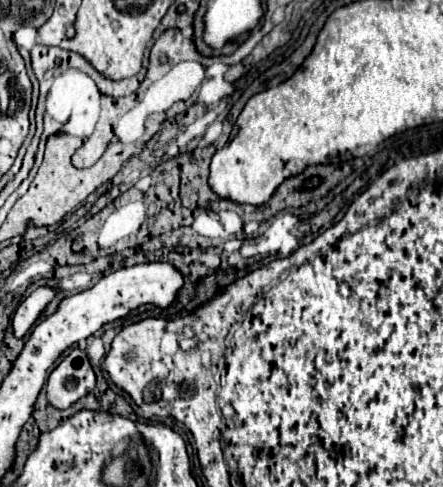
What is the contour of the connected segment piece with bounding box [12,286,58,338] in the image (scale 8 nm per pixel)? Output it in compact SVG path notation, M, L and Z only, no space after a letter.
M42 286L42 288L36 288L16 310L14 314L14 320L12 320L12 326L14 326L14 334L16 338L22 338L32 326L34 322L38 320L38 316L42 314L42 310L48 306L48 302L56 296L58 290L54 288L48 288L48 286Z

